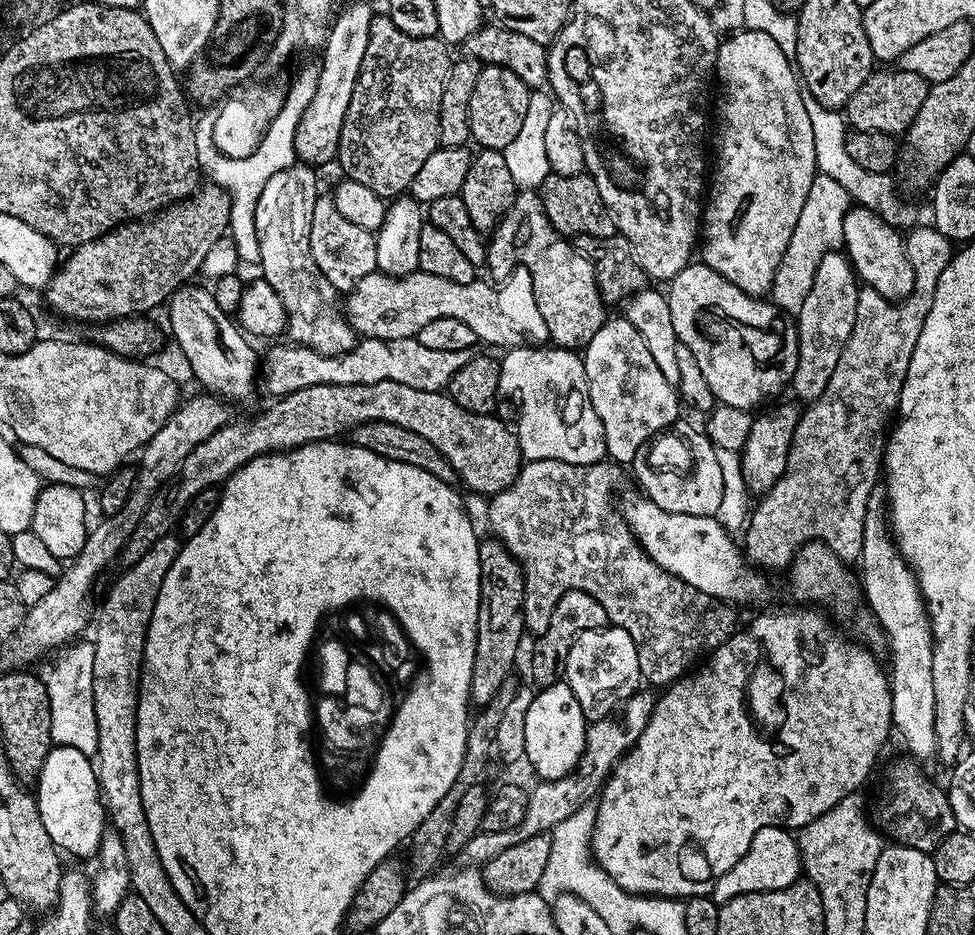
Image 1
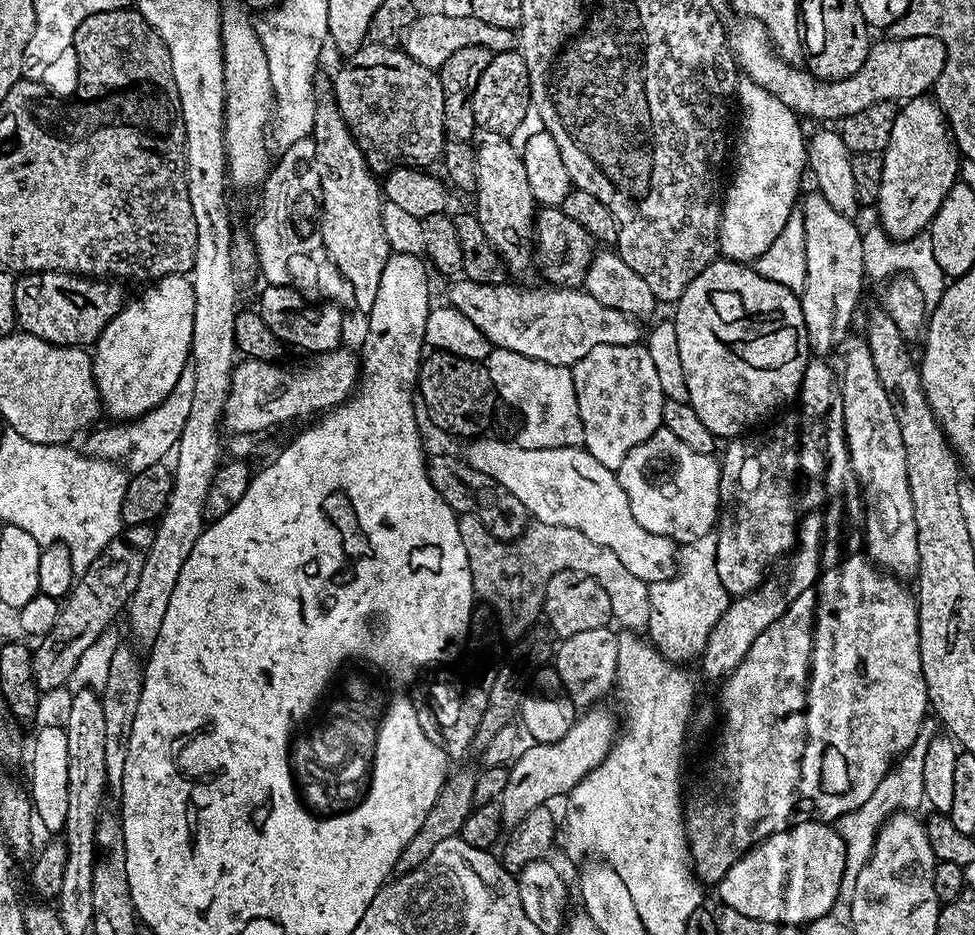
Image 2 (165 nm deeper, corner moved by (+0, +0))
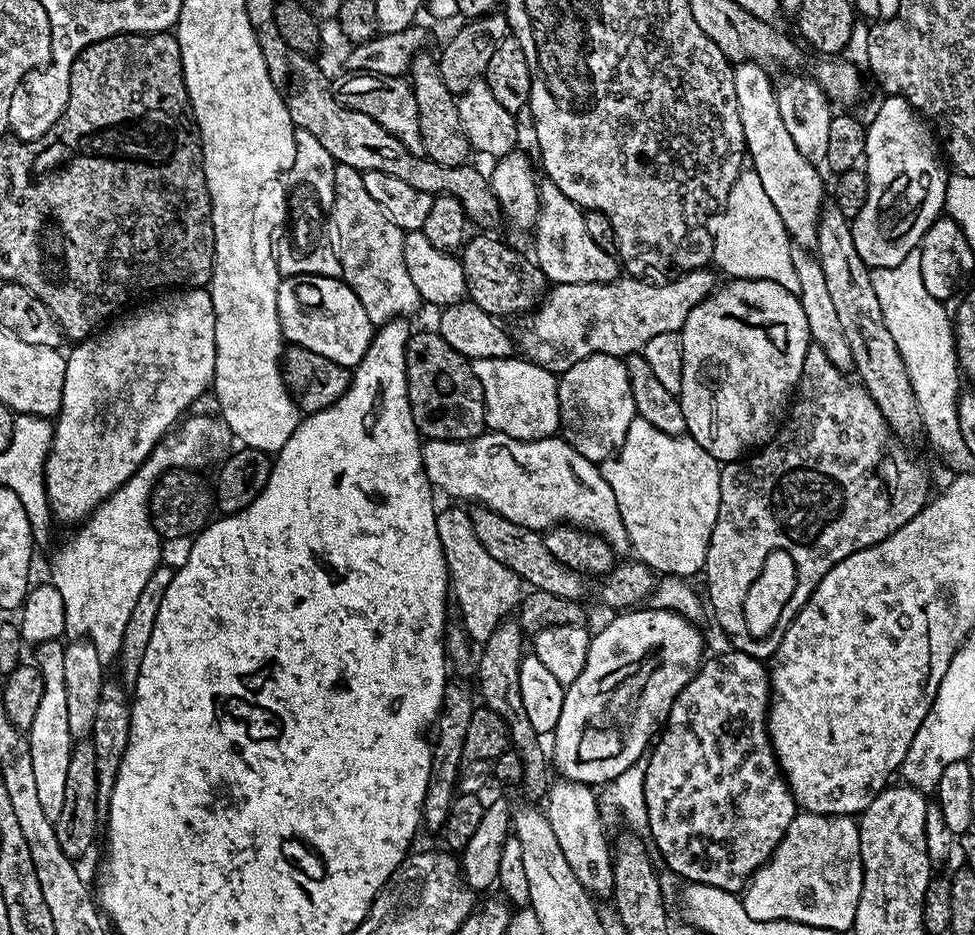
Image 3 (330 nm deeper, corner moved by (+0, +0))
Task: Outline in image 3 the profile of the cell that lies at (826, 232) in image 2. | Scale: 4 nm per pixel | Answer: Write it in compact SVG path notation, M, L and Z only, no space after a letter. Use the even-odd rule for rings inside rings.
M739 61L734 67L734 90L738 99L739 117L742 121L745 151L750 159L752 170L758 174L762 188L766 191L767 198L774 203L774 208L778 211L778 216L782 218L783 225L786 226L789 239L800 248L809 250L815 249L817 244L817 226L820 224L820 215L823 212L826 201L826 184L819 174L817 165L802 156L798 151L798 146L787 133L786 126L783 125L782 114L779 113L776 86L771 82L768 70L757 61Z

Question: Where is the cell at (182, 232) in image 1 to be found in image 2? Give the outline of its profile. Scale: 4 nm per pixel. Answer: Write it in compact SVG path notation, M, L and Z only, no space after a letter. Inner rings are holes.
M29 272L21 275L19 279L17 279L16 285L14 286L14 310L16 311L16 323L19 331L30 336L37 336L38 338L42 338L46 342L50 342L51 344L57 346L95 345L96 338L102 334L102 330L110 322L110 318L114 318L118 315L121 308L123 308L126 303L126 295L124 296L124 292L119 288L119 286L121 287L119 283L109 282L104 278L89 278L87 276L81 276L75 272Z

